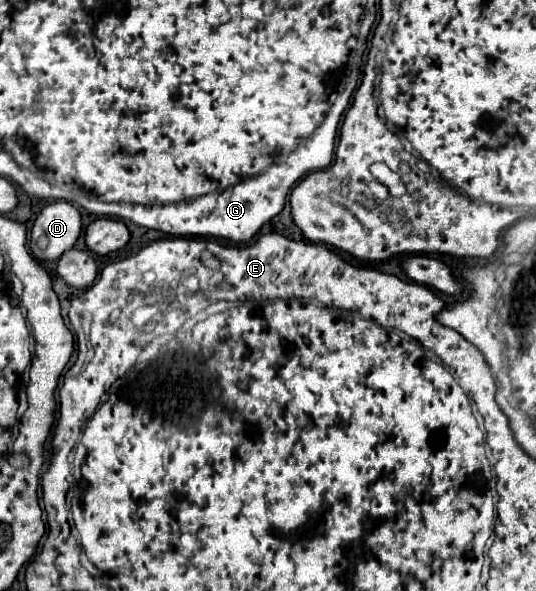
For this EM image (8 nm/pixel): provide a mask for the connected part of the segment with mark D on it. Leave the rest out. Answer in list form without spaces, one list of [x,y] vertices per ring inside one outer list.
[[[52,202],[34,220],[30,250],[40,262],[60,260],[60,256],[76,244],[80,230],[80,212],[68,202]]]

